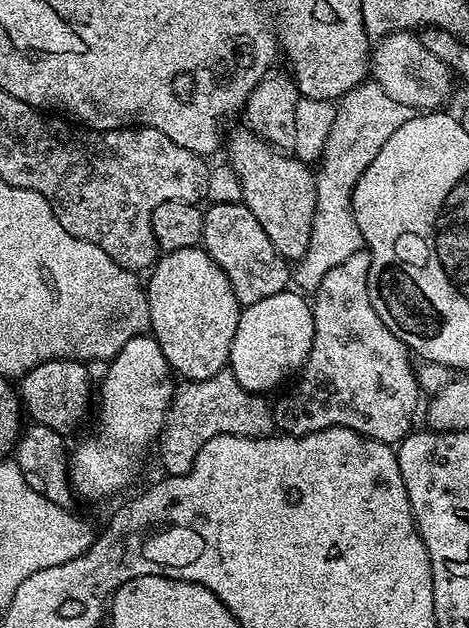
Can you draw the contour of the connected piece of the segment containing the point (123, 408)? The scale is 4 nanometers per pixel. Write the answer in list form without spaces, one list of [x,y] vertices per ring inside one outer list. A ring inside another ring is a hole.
[[[150,333],[125,341],[125,345],[115,358],[106,364],[106,367],[103,384],[100,387],[98,384],[97,387],[99,428],[95,431],[95,439],[85,440],[76,451],[74,448],[69,459],[70,486],[74,490],[76,487],[83,495],[115,495],[134,481],[147,446],[162,436],[163,422],[167,420],[167,411],[171,408],[171,399],[175,395],[177,386],[169,361],[165,361],[165,353],[161,353],[159,342]]]

